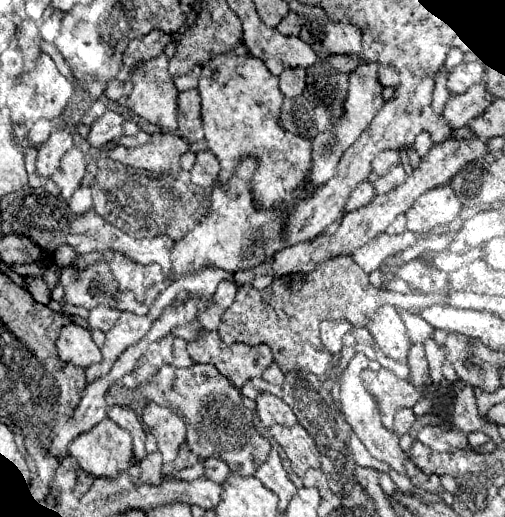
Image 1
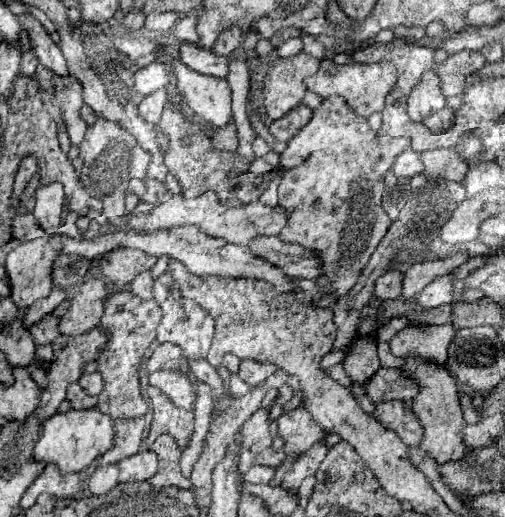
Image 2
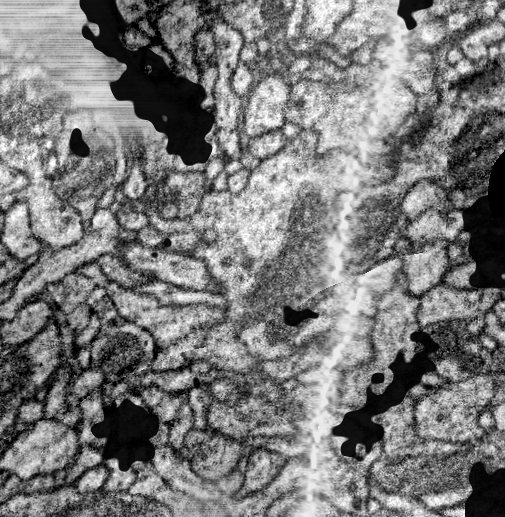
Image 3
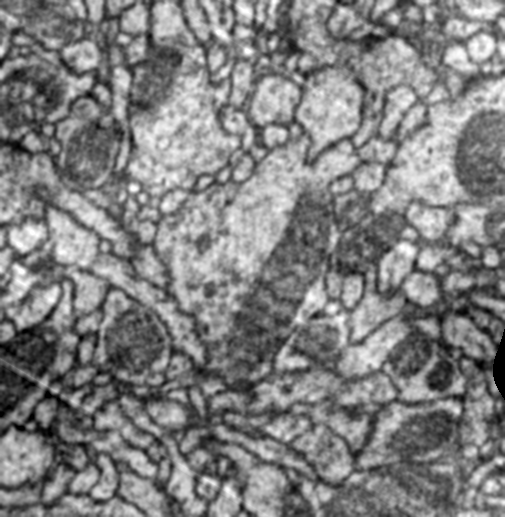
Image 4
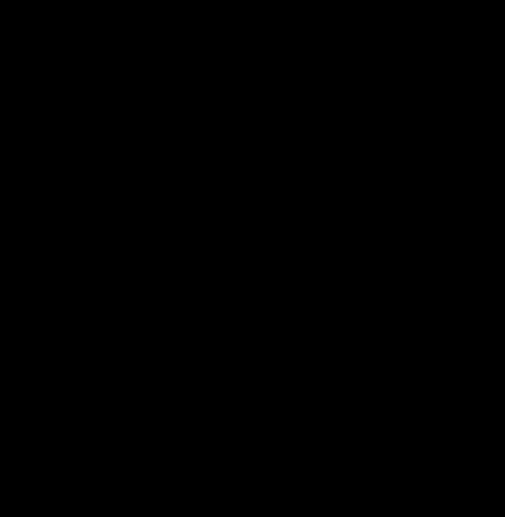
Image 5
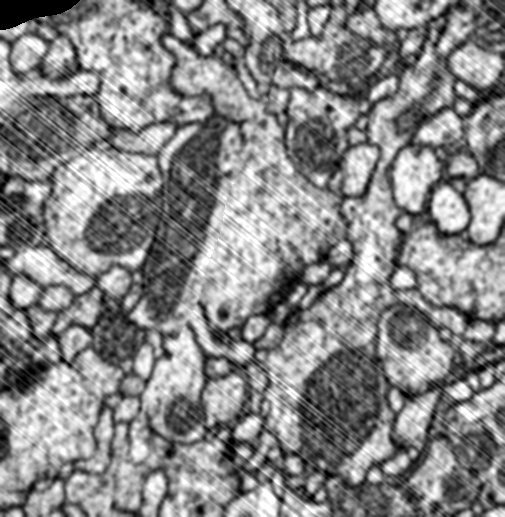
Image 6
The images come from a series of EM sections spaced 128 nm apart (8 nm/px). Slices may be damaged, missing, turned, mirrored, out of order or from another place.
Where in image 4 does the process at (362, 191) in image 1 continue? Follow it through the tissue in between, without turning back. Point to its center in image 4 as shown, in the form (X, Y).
(334, 281)

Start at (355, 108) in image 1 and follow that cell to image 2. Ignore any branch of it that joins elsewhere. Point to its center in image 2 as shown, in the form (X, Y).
(464, 225)

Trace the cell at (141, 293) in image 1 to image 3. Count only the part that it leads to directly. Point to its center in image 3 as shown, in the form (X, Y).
(128, 216)

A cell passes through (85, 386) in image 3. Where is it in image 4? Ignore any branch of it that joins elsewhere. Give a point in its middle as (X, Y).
(84, 375)

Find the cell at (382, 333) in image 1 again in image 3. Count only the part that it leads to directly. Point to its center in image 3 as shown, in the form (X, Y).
(265, 465)

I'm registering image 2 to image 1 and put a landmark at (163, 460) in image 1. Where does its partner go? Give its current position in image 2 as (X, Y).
(62, 335)

